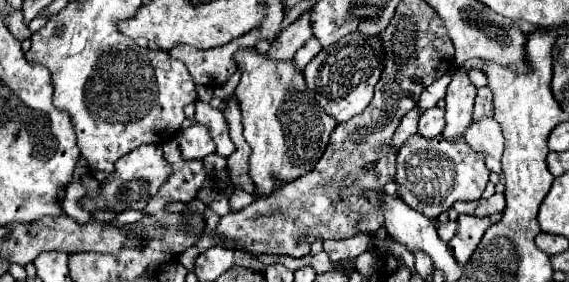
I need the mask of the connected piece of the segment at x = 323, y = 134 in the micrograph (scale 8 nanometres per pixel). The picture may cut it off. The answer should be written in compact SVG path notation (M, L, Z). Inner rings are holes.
M255 49L235 53L235 61L243 73L235 89L243 113L243 135L253 149L249 177L259 199L313 171L337 123L319 107L303 81L303 73L295 71L293 61L275 63L265 55L257 55Z

